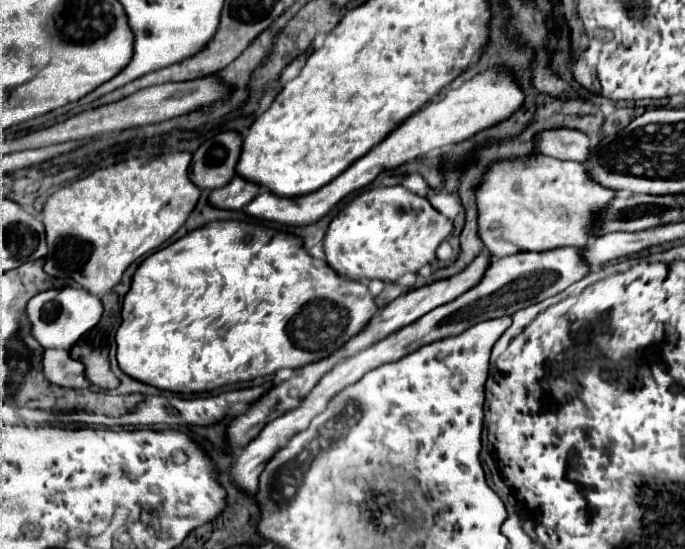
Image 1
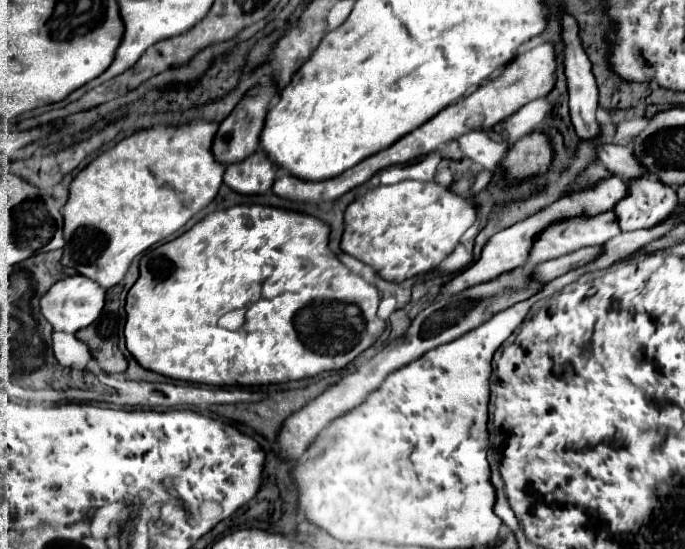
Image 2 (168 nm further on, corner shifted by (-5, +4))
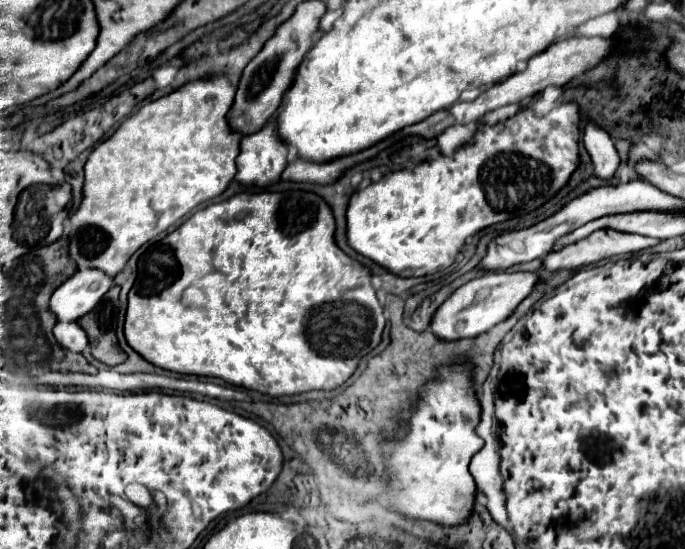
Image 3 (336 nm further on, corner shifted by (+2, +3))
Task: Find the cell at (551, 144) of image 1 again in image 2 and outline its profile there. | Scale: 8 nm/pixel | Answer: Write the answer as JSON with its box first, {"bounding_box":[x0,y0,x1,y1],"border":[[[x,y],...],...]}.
{"bounding_box":[595,143,643,179],"border":[[[599,143],[595,147],[595,155],[597,155],[597,161],[605,169],[609,169],[611,173],[621,173],[621,175],[625,175],[625,179],[643,175],[643,167],[639,167],[639,163],[635,163],[635,159],[631,159],[631,151],[627,151],[627,147]]]}

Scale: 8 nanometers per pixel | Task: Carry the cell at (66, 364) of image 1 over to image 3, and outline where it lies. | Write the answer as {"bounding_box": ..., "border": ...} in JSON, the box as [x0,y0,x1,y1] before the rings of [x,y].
{"bounding_box":[54,322,88,352],"border":[[[58,322],[54,336],[64,348],[72,348],[72,352],[84,352],[88,348],[88,336],[78,322]]]}

